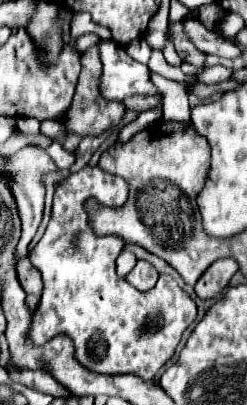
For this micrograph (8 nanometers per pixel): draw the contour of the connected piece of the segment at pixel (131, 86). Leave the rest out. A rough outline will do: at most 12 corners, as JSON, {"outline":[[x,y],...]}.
{"outline":[[98,42],[110,100],[160,96],[146,64],[116,42]]}

